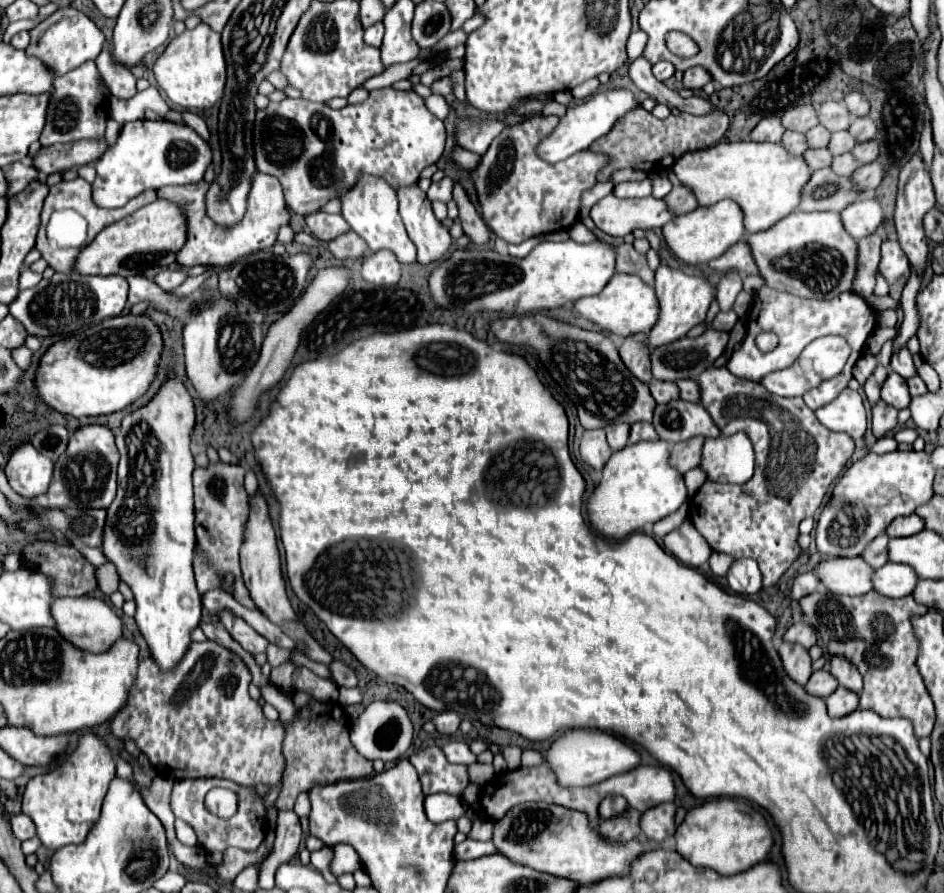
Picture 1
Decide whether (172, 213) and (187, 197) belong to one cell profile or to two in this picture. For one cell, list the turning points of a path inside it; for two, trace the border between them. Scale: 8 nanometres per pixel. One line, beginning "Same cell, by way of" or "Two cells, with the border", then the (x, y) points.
Two cells, with the border (158, 198), (166, 198), (180, 204), (188, 216), (188, 240), (185, 242), (185, 247), (177, 254), (176, 264)

